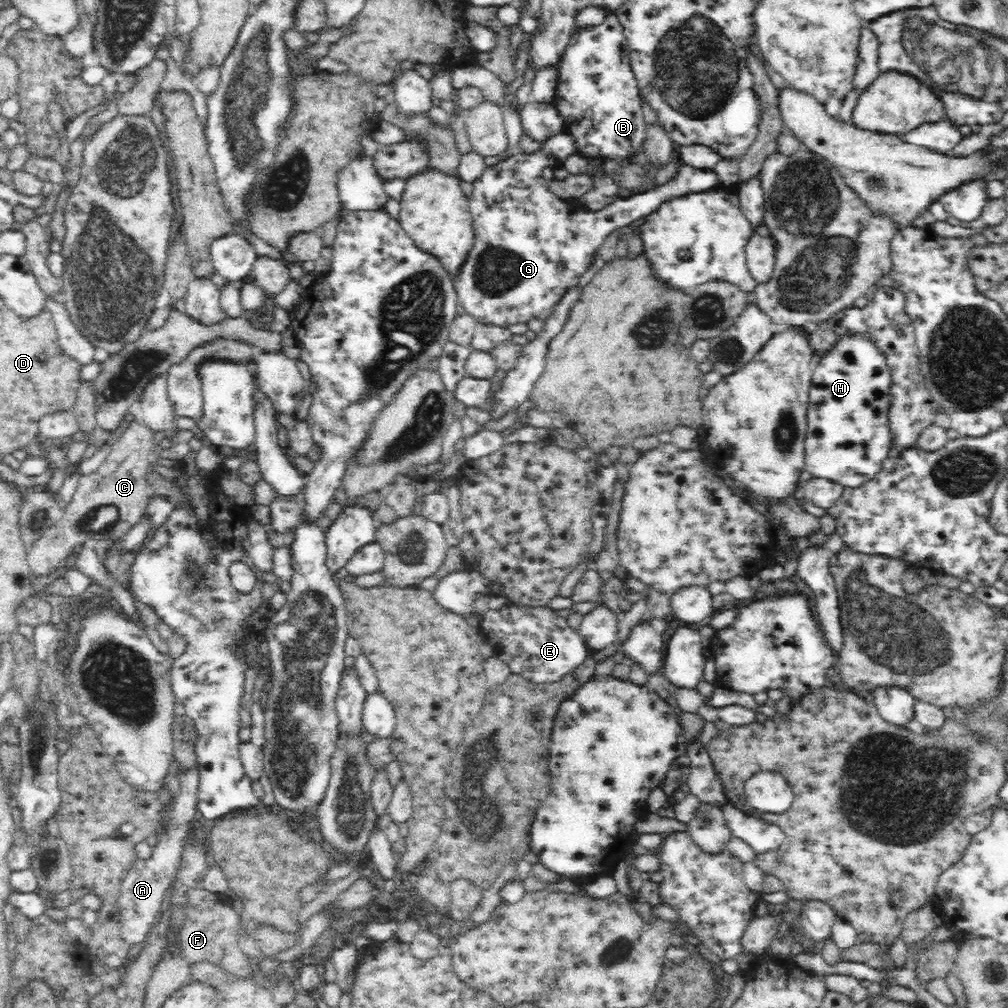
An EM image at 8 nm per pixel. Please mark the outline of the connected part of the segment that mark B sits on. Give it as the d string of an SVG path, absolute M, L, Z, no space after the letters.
M610 11L600 24L573 29L556 65L559 81L553 102L564 117L563 130L576 139L578 152L588 158L629 160L644 146L647 134L642 96L631 70L629 48L618 15Z

